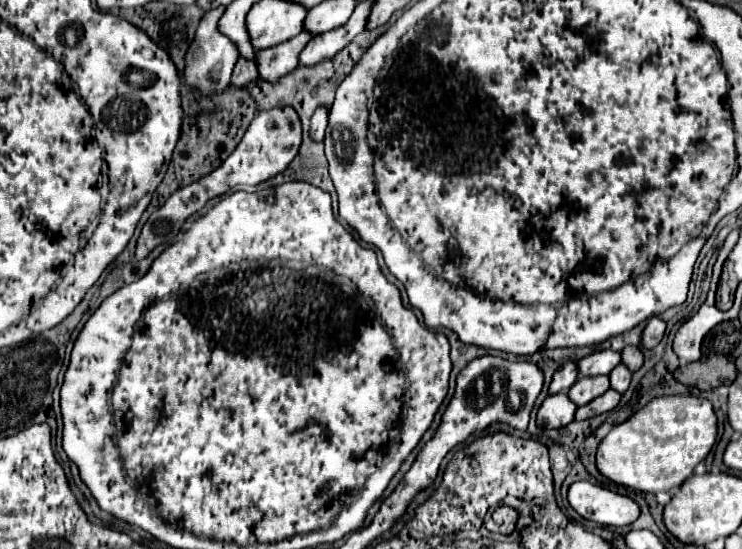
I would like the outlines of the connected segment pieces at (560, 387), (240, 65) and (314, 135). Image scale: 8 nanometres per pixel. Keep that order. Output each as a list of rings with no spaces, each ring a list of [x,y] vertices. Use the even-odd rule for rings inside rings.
[[[567,361],[567,363],[563,363],[563,365],[557,369],[557,373],[553,375],[551,385],[549,385],[549,393],[551,393],[551,395],[553,395],[553,393],[559,393],[559,391],[567,393],[575,381],[577,381],[577,365],[575,365],[573,361]]]
[[[239,59],[235,69],[233,69],[233,77],[231,77],[231,85],[245,89],[249,87],[249,83],[257,77],[257,65],[255,61],[247,61],[247,59]]]
[[[319,107],[313,117],[311,117],[311,129],[309,129],[309,137],[313,141],[323,141],[323,133],[327,127],[327,109]]]

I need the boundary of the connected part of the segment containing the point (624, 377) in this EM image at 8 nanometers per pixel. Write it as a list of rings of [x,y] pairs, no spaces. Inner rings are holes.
[[[617,365],[611,373],[609,373],[609,381],[611,381],[611,389],[615,389],[617,393],[625,393],[629,383],[631,383],[631,373],[625,365]]]

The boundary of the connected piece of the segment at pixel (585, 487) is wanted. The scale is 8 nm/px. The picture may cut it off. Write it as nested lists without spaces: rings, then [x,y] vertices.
[[[577,481],[567,491],[569,505],[583,517],[603,525],[623,527],[639,517],[639,505],[619,493],[589,481]]]

